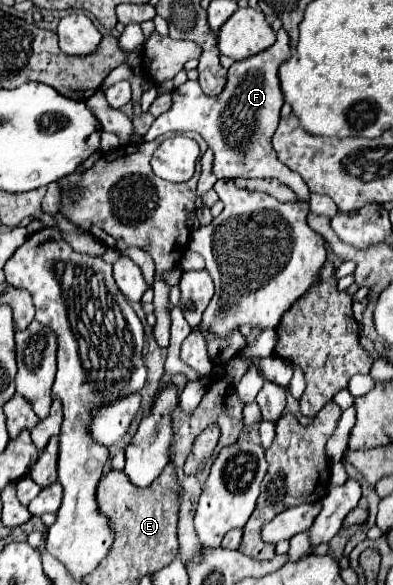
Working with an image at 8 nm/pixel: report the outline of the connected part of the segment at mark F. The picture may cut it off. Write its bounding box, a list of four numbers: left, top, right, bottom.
[146,29,310,201]

